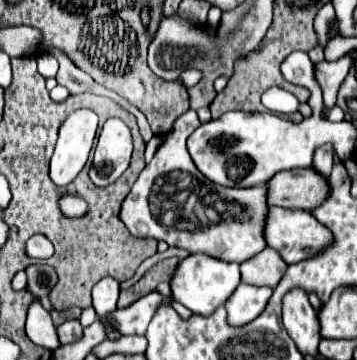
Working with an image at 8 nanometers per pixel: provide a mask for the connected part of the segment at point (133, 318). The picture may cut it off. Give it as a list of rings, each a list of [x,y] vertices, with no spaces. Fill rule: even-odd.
[[[153,290],[151,294],[145,294],[143,298],[133,302],[131,306],[115,310],[113,314],[109,314],[109,318],[105,318],[105,322],[111,322],[115,328],[119,328],[121,334],[145,334],[147,324],[151,322],[157,308],[171,302],[171,296],[163,296],[157,290]]]

